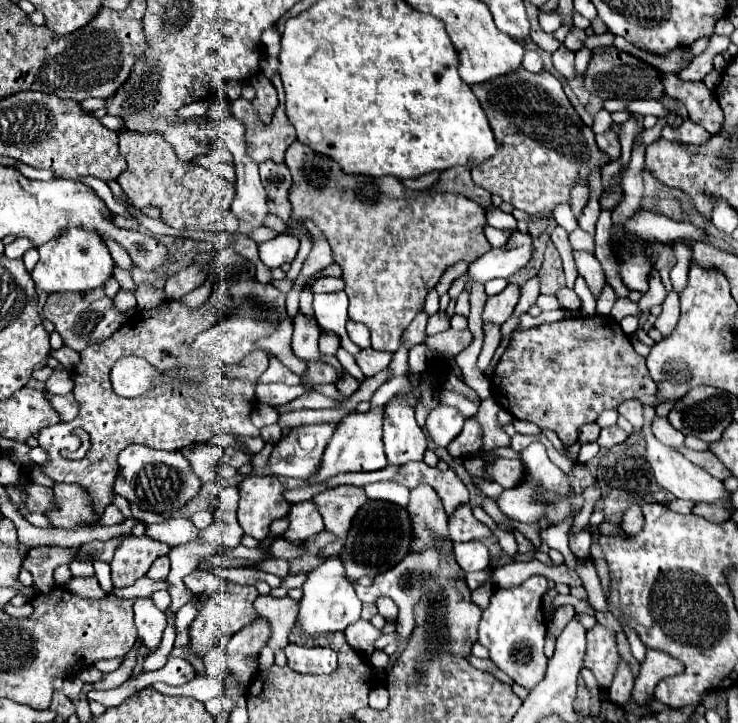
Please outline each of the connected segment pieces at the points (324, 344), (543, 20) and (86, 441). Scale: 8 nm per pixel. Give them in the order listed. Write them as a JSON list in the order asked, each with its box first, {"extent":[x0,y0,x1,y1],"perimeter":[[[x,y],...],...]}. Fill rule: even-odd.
[{"extent":[319,330,340,355],"perimeter":[[[322,330],[319,338],[319,350],[326,355],[336,355],[340,347],[340,337],[334,332]]]},{"extent":[539,12,559,34],"perimeter":[[[549,12],[549,14],[541,14],[539,16],[539,24],[541,24],[541,28],[545,30],[545,32],[549,32],[549,34],[553,34],[557,28],[559,28],[559,16],[555,14],[555,12]]]},{"extent":[61,429,91,460],"perimeter":[[[76,429],[73,434],[77,434],[77,436],[80,437],[81,446],[76,450],[76,452],[73,453],[70,453],[68,450],[62,450],[61,455],[67,459],[80,460],[84,458],[91,446],[90,437],[83,429]]]}]

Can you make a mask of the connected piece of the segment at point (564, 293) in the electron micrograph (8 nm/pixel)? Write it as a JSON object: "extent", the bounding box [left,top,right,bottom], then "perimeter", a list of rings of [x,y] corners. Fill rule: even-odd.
{"extent":[557,288,581,312],"perimeter":[[[569,288],[559,290],[557,298],[559,298],[559,302],[563,304],[565,310],[573,310],[573,312],[575,312],[575,310],[581,308],[581,300],[579,300],[579,296],[577,296],[573,290],[569,290]]]}

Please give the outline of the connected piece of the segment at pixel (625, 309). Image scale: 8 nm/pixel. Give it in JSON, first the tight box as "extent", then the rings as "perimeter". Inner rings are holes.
{"extent":[611,298,639,322],"perimeter":[[[617,298],[615,304],[613,304],[613,310],[611,310],[611,316],[619,322],[627,314],[635,314],[635,312],[639,312],[637,304],[633,304],[629,298]]]}

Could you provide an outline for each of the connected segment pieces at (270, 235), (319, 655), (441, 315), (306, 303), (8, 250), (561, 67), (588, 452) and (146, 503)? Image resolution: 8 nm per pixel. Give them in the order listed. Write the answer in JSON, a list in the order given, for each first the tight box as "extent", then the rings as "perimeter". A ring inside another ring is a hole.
[{"extent":[250,227,278,244],"perimeter":[[[260,227],[258,229],[253,230],[253,232],[250,235],[250,238],[256,242],[256,244],[260,244],[262,242],[265,242],[267,240],[275,238],[275,236],[278,236],[275,231],[265,228],[265,227]]]},{"extent":[285,646,337,674],"perimeter":[[[295,646],[285,648],[287,664],[301,674],[331,674],[337,668],[337,654],[321,646]]]},{"extent":[427,312,449,336],"perimeter":[[[437,312],[429,318],[429,324],[427,324],[427,336],[431,334],[437,334],[437,332],[443,332],[449,328],[449,318],[447,318],[447,312]]]},{"extent":[299,282,314,318],"perimeter":[[[314,282],[305,284],[302,292],[300,293],[300,299],[299,299],[300,311],[309,318],[314,318],[314,310],[312,307],[313,294],[310,291],[310,288],[313,285],[313,283]]]},{"extent":[5,238,33,258],"perimeter":[[[17,238],[15,242],[11,242],[11,244],[5,246],[5,254],[7,254],[9,258],[23,258],[23,254],[25,254],[27,250],[31,250],[31,248],[33,248],[33,244],[31,244],[29,240]]]},{"extent":[553,44,575,78],"perimeter":[[[561,44],[557,48],[557,52],[553,52],[553,66],[565,76],[565,78],[575,78],[575,70],[573,70],[573,60],[575,60],[575,54],[565,48],[565,44]]]},{"extent":[579,442,599,464],"perimeter":[[[589,442],[589,444],[583,444],[581,446],[581,452],[579,452],[579,464],[585,464],[589,462],[591,458],[595,458],[595,454],[599,452],[599,444],[597,442]]]},{"extent":[115,446,203,512],"perimeter":[[[127,446],[123,454],[119,454],[119,476],[115,482],[115,492],[123,496],[129,504],[139,506],[147,512],[169,512],[173,508],[181,508],[193,498],[199,496],[203,482],[191,472],[191,464],[185,460],[181,452],[165,452],[151,450],[147,446]]]}]

